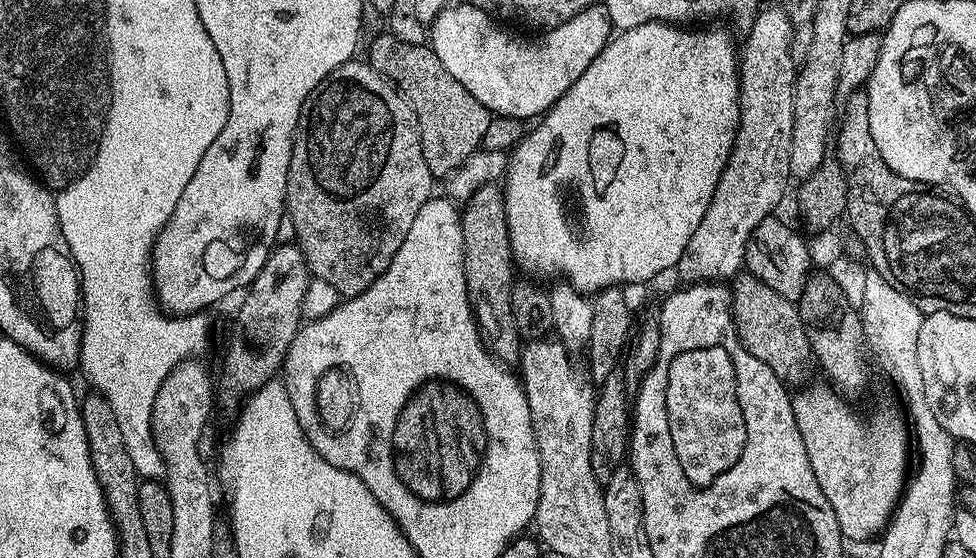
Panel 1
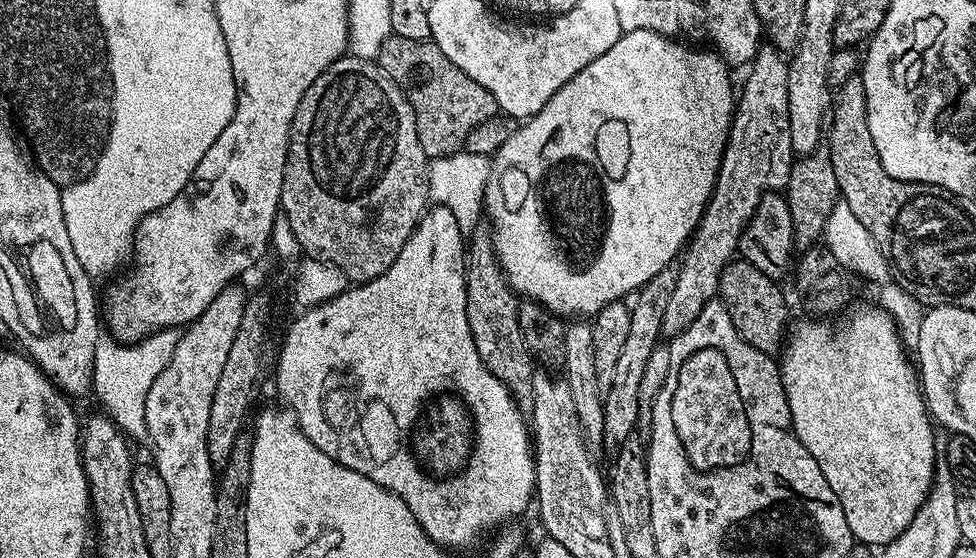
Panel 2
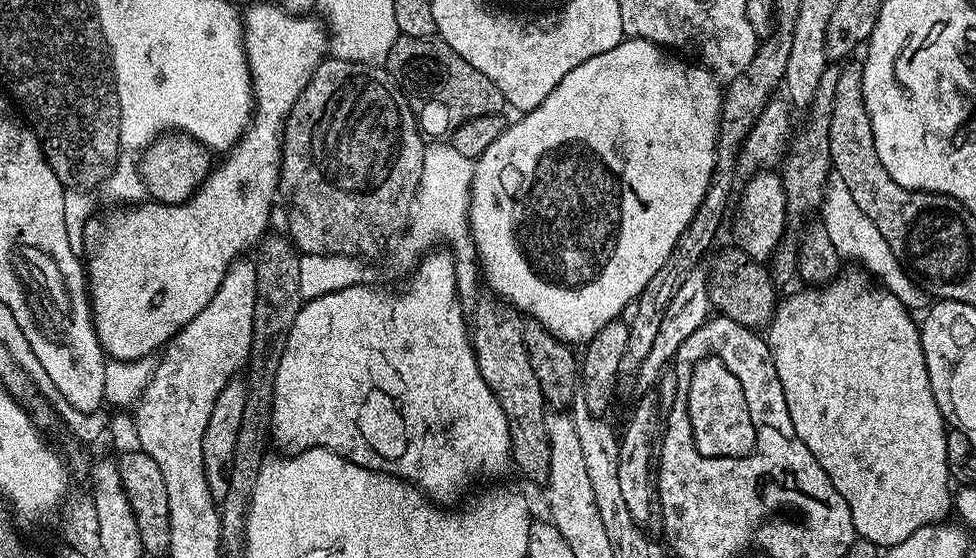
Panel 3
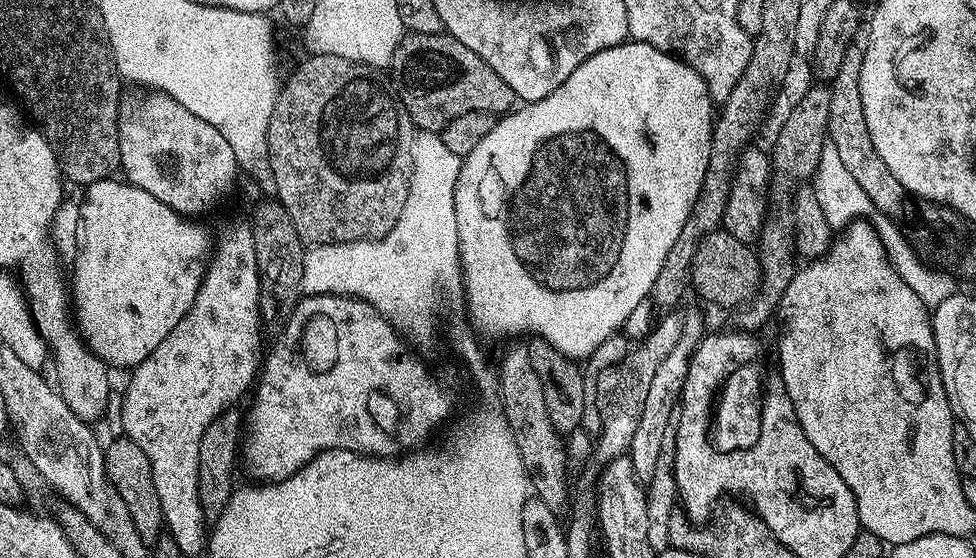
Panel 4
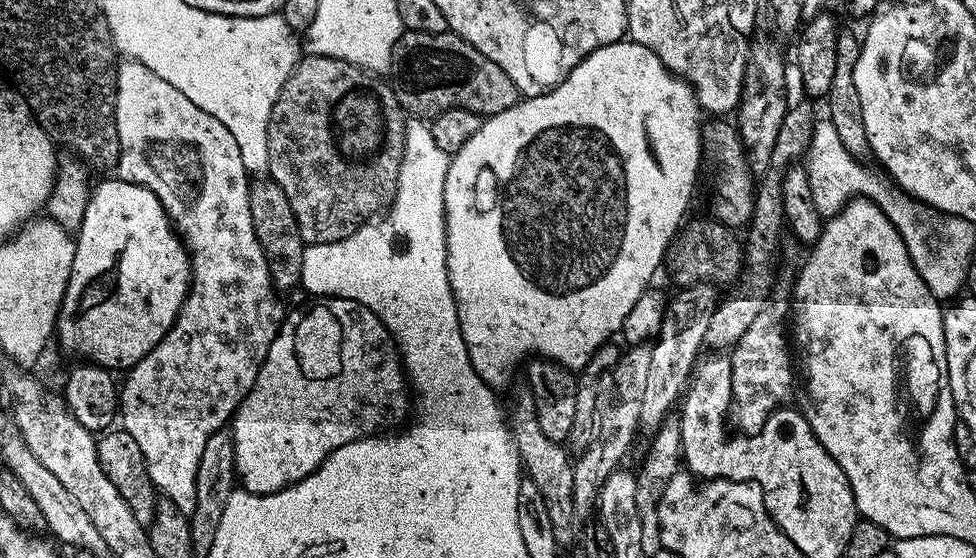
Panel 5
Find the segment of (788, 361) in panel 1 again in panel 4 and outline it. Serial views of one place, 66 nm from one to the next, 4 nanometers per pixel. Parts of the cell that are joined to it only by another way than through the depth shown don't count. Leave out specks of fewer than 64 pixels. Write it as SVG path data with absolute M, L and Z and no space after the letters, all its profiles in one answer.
M723 230L706 234L698 246L697 253L694 254L690 288L692 292L693 290L696 291L706 303L717 304L720 308L736 310L747 305L748 301L760 290L760 257L757 249L752 244L743 244L741 240L734 238L734 234Z

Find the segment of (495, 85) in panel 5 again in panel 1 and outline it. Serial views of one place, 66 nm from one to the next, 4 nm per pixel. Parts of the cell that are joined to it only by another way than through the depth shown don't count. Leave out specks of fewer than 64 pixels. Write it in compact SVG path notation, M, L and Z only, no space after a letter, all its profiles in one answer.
M391 34L383 35L373 38L366 55L367 63L396 85L414 110L420 123L422 158L426 158L433 177L451 177L483 145L493 113L438 62L438 54L434 54L427 43L411 44Z

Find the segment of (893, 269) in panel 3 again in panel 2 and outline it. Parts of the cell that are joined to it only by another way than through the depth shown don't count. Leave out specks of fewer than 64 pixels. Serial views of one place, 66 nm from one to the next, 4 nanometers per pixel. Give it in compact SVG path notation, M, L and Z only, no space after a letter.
M843 198L837 199L834 210L830 210L830 218L824 220L822 244L827 252L834 254L834 258L838 258L845 272L853 277L861 276L862 279L869 280L872 284L888 283L880 288L879 307L892 315L892 320L896 323L897 330L900 331L900 339L904 341L905 345L915 345L918 330L922 330L925 309L910 293L902 290L899 284L889 282L888 263L882 250L878 250L874 238L870 238L870 230L866 230L866 226L862 226L862 222L854 218L854 210L850 210L850 206Z

